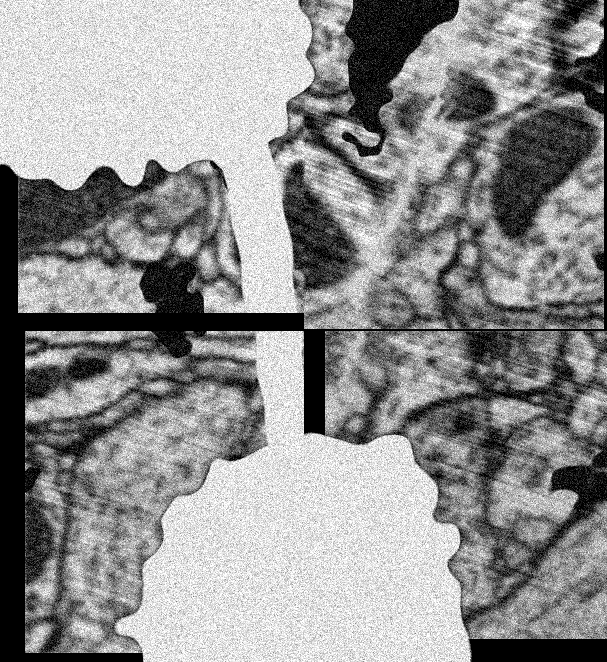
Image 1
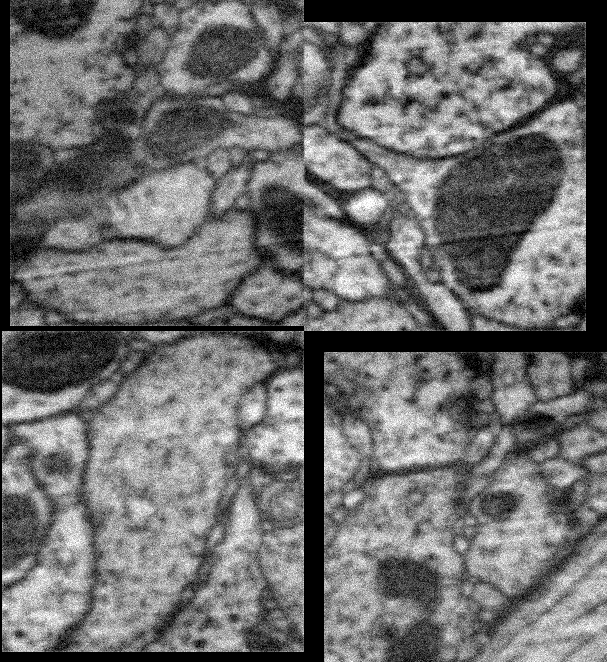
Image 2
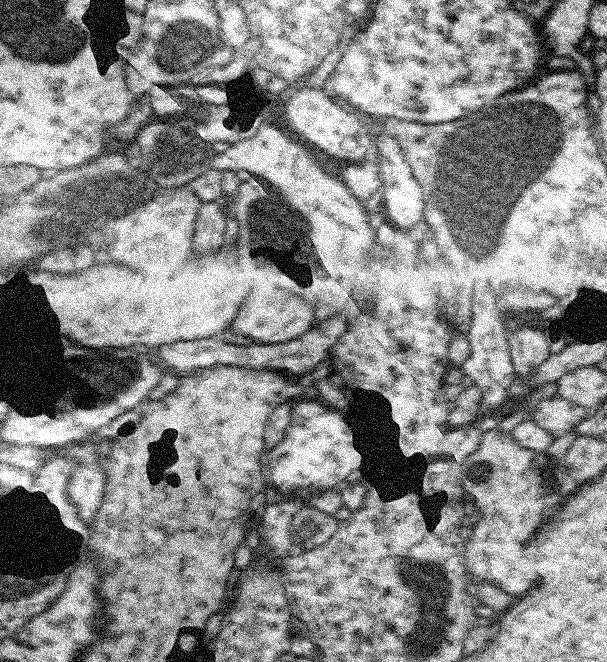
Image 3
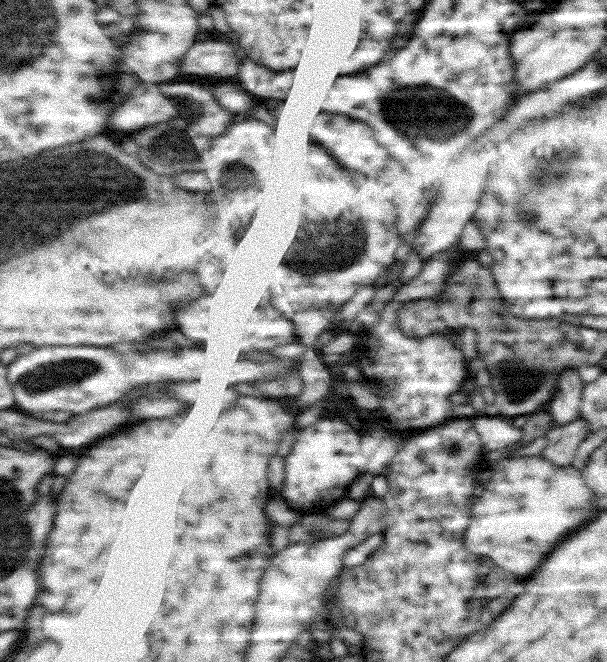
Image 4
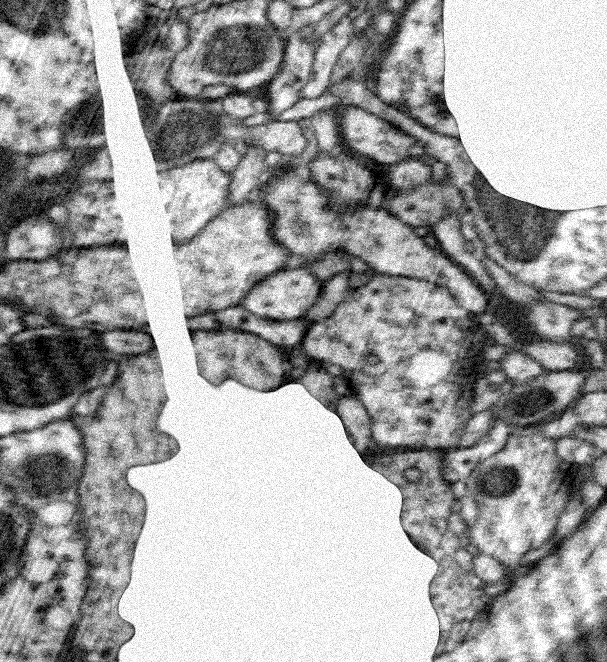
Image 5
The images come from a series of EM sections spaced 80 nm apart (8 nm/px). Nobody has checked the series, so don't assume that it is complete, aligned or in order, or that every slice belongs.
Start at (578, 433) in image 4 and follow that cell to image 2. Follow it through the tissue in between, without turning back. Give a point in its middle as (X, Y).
(577, 444)

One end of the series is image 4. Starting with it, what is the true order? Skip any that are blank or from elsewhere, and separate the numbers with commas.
4, 1, 3, 2, 5

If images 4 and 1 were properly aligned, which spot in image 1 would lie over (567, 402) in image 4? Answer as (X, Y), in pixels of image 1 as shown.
(583, 377)

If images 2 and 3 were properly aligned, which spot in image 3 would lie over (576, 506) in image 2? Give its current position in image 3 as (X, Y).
(554, 472)

